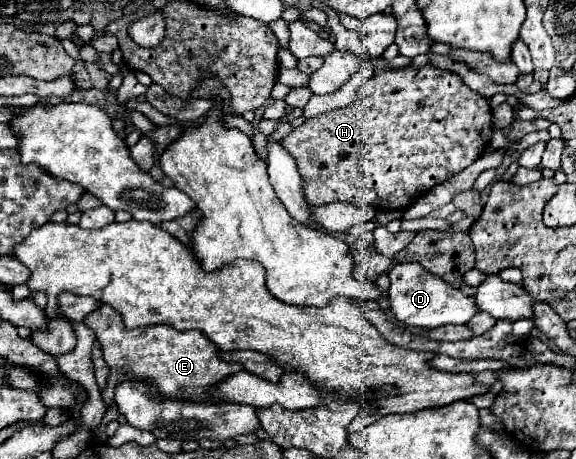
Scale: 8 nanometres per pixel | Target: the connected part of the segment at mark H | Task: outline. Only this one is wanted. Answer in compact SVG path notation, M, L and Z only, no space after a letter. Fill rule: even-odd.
M428 63L370 77L360 87L352 105L306 119L286 139L282 139L282 145L296 159L302 175L304 197L310 205L344 201L368 205L376 211L400 211L410 207L422 193L472 165L484 153L490 139L492 109L488 101L464 85L460 75L442 71Z

